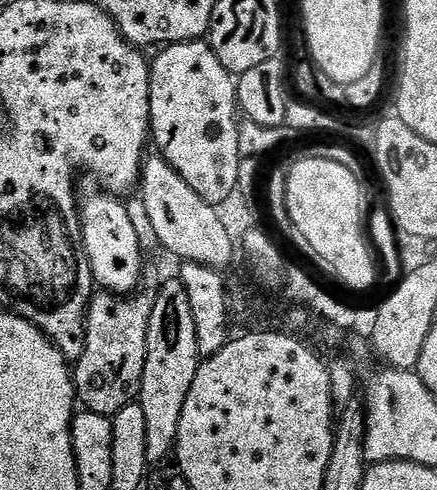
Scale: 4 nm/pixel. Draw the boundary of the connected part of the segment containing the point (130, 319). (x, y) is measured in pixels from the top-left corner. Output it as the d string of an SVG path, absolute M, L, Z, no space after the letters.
M102 290L91 299L90 307L86 310L84 354L73 365L72 375L77 399L87 412L113 418L117 412L124 410L124 406L133 404L138 399L144 378L144 362L148 354L148 322L152 318L154 305L154 296L151 293L141 292L115 294Z

